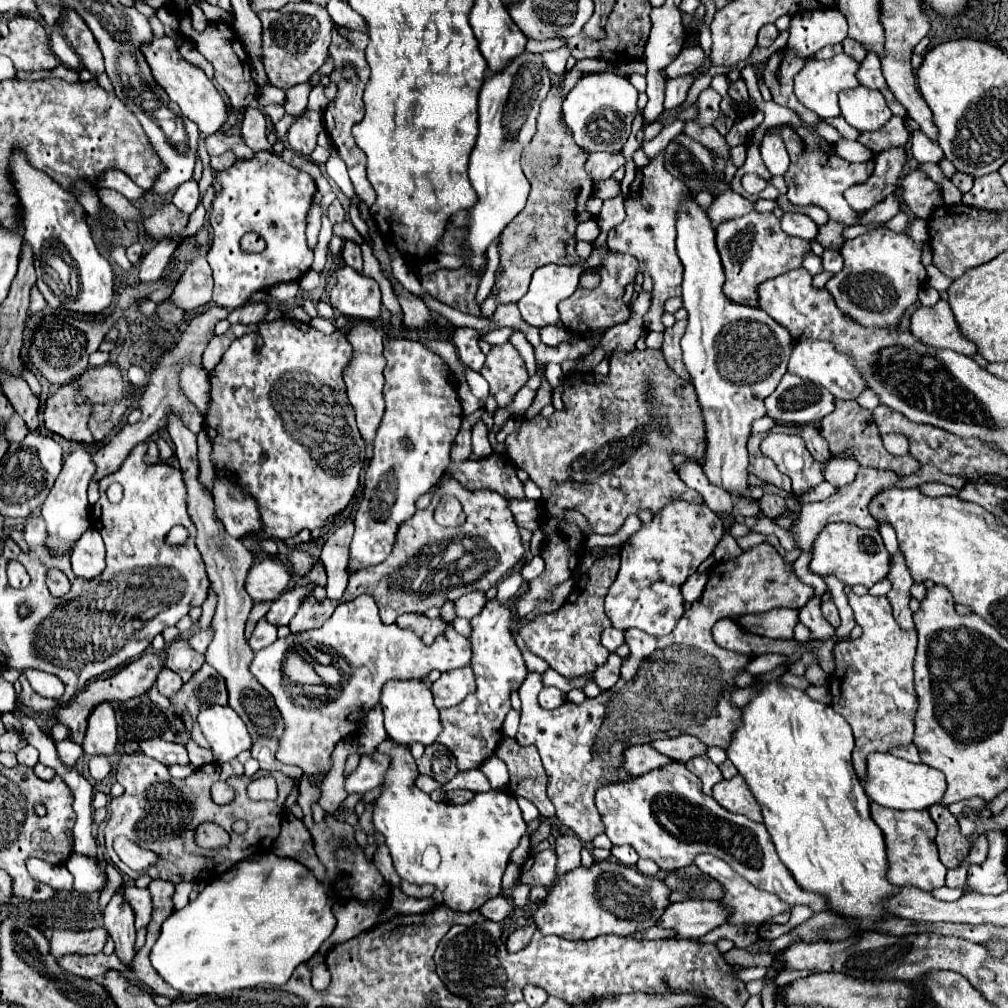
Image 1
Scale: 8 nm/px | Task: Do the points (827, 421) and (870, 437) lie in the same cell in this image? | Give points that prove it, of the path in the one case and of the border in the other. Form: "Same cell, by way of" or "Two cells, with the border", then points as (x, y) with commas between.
Same cell, by way of (856, 444)

